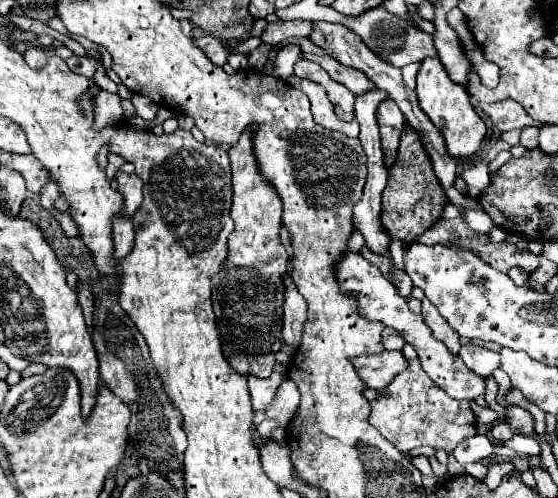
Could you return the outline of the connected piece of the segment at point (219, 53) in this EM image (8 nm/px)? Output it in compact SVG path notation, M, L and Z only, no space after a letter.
M211 35L197 37L197 39L195 39L195 45L201 47L201 51L209 57L209 61L215 63L215 65L219 65L219 67L223 67L223 63L225 63L227 57L229 57L227 49L223 47L221 39L217 39L217 37L211 37Z

